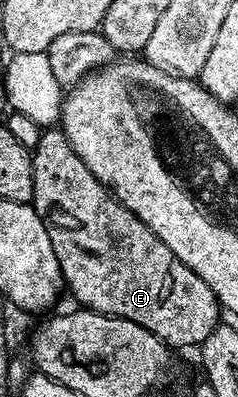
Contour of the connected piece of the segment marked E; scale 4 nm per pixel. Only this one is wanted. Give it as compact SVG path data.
M47 129L40 134L37 145L33 148L31 164L33 165L33 197L31 203L45 225L45 233L49 233L49 241L53 241L53 253L57 253L63 282L66 290L68 292L71 290L72 297L79 302L76 304L80 308L96 311L102 315L112 315L113 317L121 317L125 321L133 321L137 325L141 325L141 329L149 329L149 333L153 333L162 343L167 344L172 349L178 349L178 347L195 349L203 344L205 337L209 337L209 333L213 333L213 329L220 326L221 323L221 319L219 319L221 308L219 302L215 300L213 289L209 289L209 285L205 285L205 281L201 281L201 277L197 277L197 273L193 273L193 269L189 269L189 265L182 263L173 253L173 249L169 249L169 245L165 245L165 241L161 241L157 237L157 233L153 233L153 229L149 229L149 225L145 225L133 212L125 209L125 205L118 203L115 196L101 185L101 181L97 181L97 177L93 177L93 173L89 173L89 165L85 165L85 161L81 161L81 157L77 157L74 149L67 144L67 138L63 136L62 130Z

